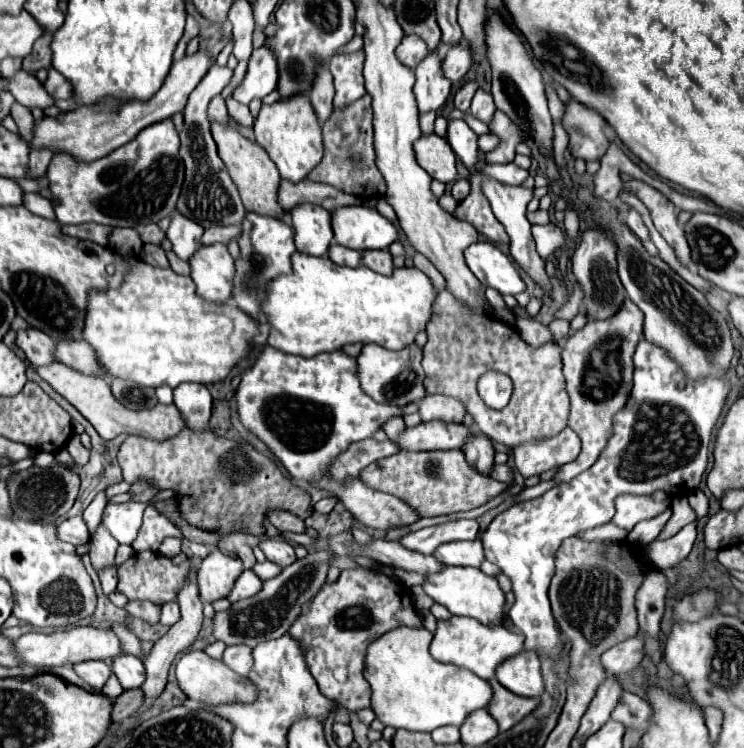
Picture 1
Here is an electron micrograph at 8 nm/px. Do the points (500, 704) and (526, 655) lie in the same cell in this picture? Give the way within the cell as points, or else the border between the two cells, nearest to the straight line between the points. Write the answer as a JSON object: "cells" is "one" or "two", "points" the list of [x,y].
{"cells":"two","points":[[495,677],[505,688],[507,688],[507,690],[510,690],[511,692],[518,694],[519,696],[524,696],[527,698],[538,697]]}

